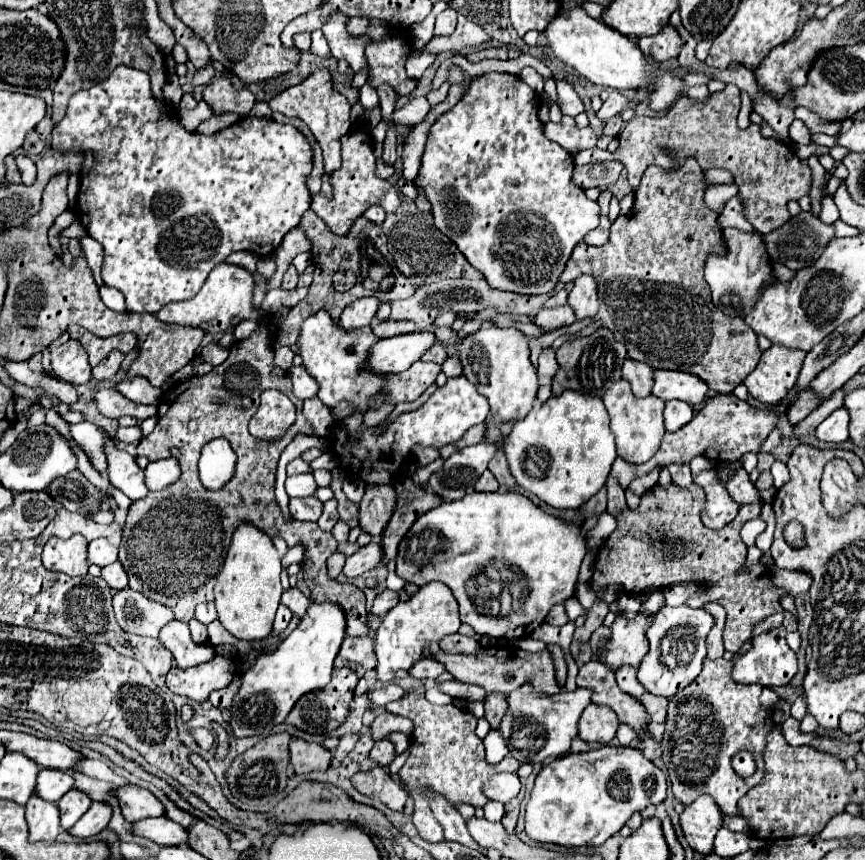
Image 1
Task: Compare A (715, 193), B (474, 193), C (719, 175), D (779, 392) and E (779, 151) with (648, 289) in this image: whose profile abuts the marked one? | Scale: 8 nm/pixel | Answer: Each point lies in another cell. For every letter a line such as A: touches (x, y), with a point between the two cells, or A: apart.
A: touches (708, 205)
B: touches (569, 258)
C: touches (702, 178)
D: touches (754, 368)
E: touches (668, 167)

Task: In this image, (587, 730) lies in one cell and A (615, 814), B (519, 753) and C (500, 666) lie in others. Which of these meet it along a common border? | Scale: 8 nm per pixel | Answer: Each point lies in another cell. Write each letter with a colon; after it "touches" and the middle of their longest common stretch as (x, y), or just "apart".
A: touches (601, 744)
B: touches (579, 718)
C: apart

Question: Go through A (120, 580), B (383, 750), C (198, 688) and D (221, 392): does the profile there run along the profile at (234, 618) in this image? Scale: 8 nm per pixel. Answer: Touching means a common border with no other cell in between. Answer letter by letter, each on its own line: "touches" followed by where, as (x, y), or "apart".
A: apart
B: apart
C: apart
D: touches (229, 545)

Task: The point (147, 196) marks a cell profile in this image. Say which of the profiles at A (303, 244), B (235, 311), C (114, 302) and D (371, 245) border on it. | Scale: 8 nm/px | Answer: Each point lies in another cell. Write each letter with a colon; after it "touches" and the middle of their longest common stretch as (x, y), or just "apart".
A: touches (284, 236)
B: touches (197, 291)
C: touches (121, 294)
D: touches (303, 215)

